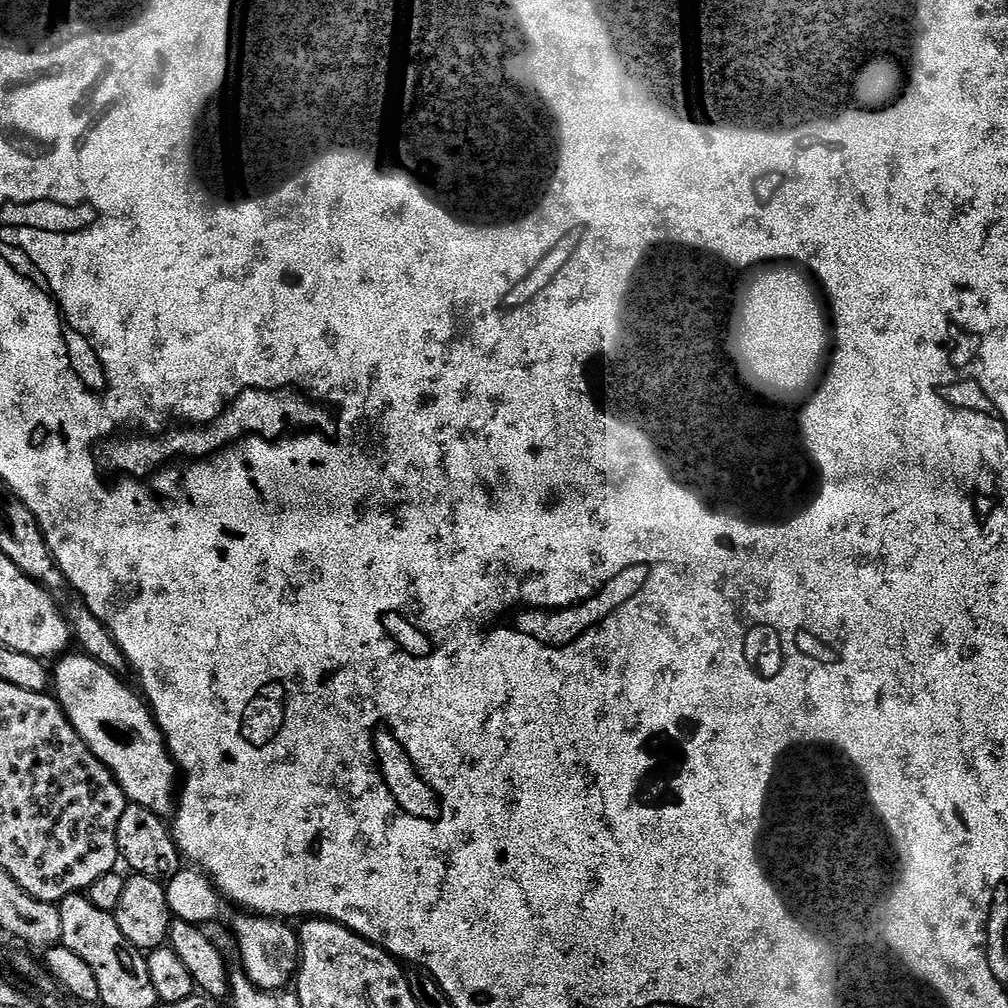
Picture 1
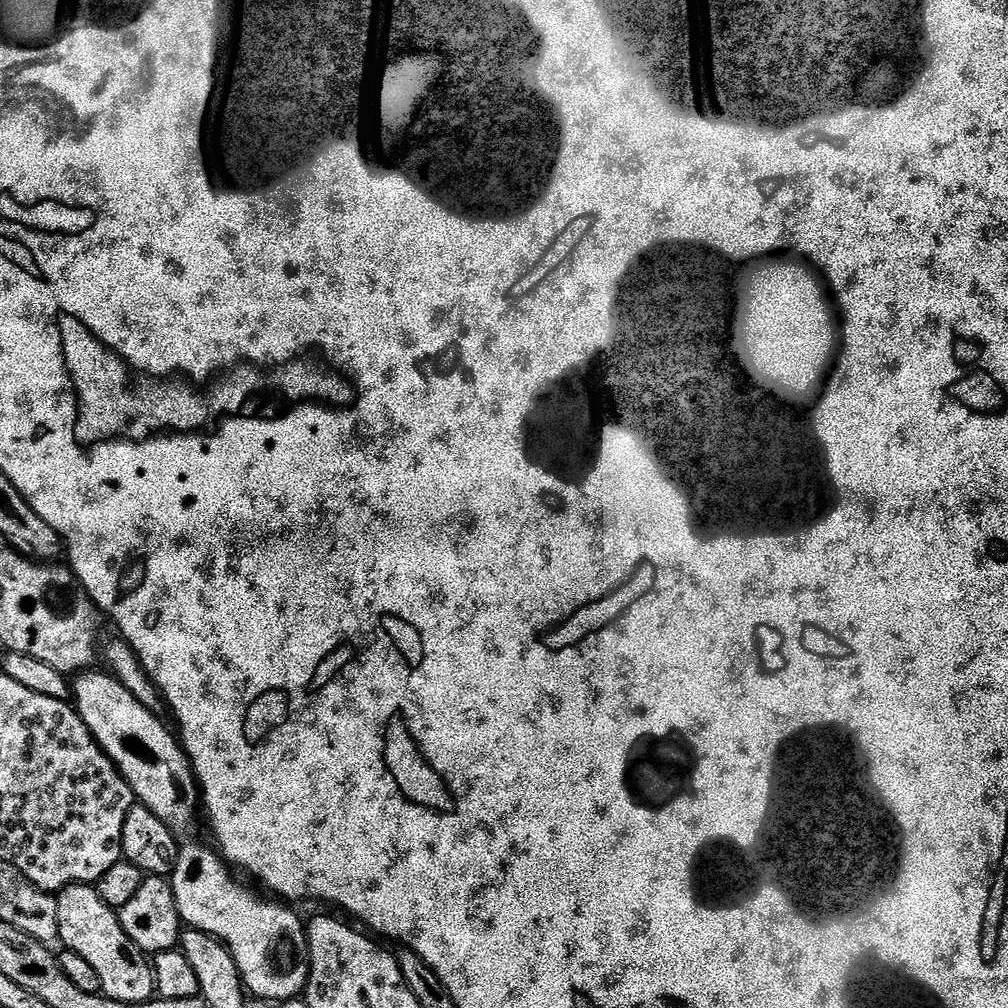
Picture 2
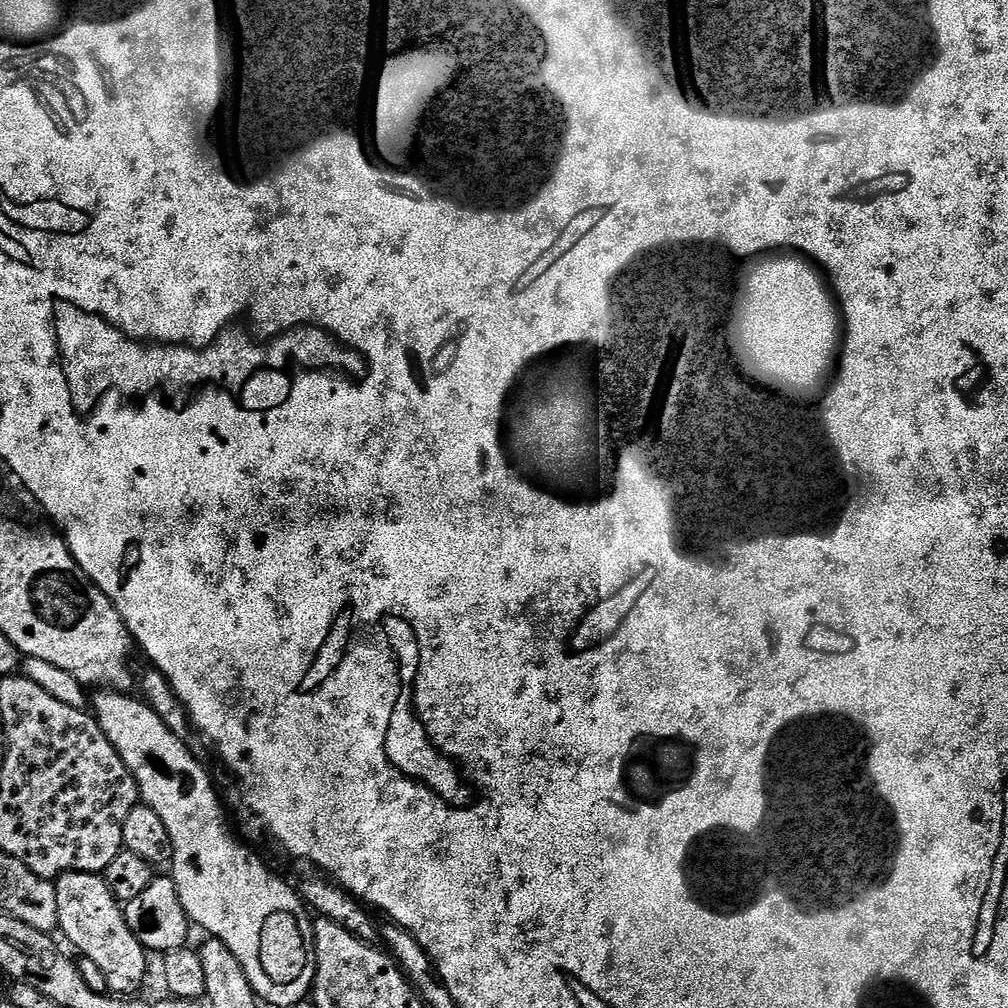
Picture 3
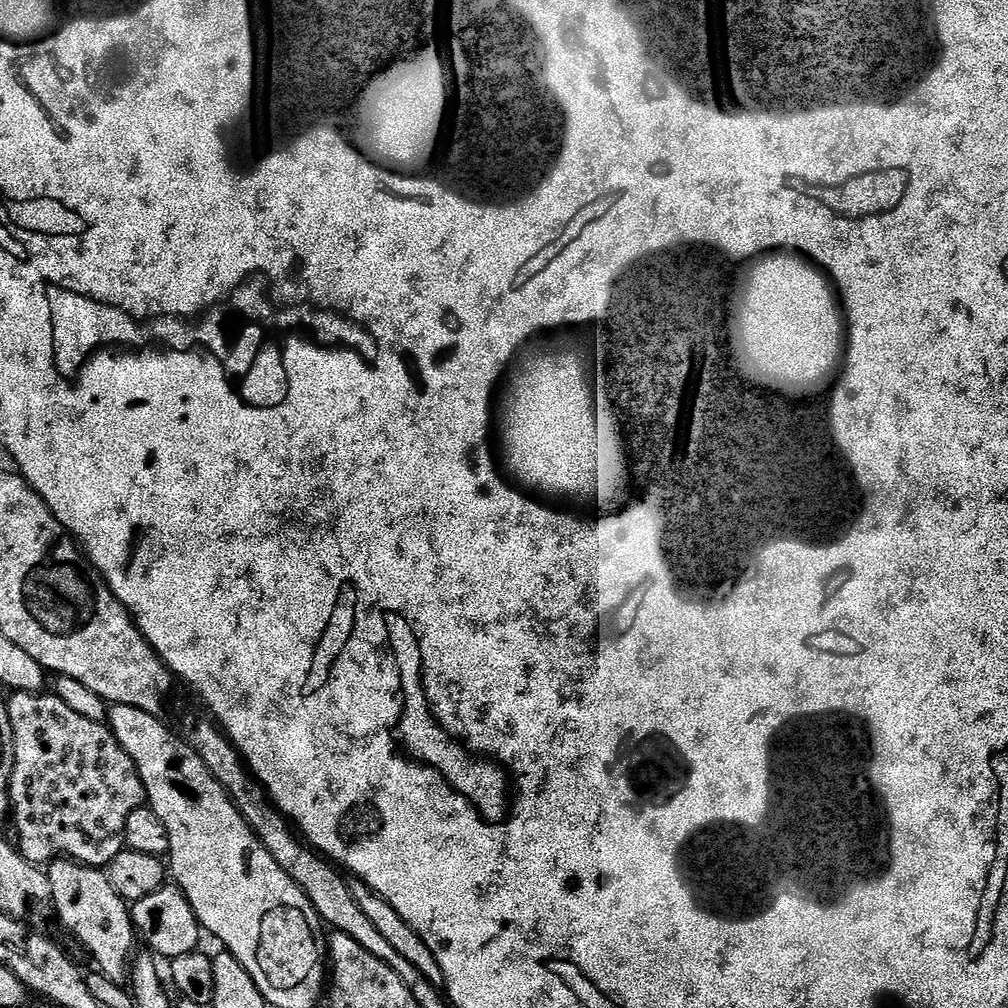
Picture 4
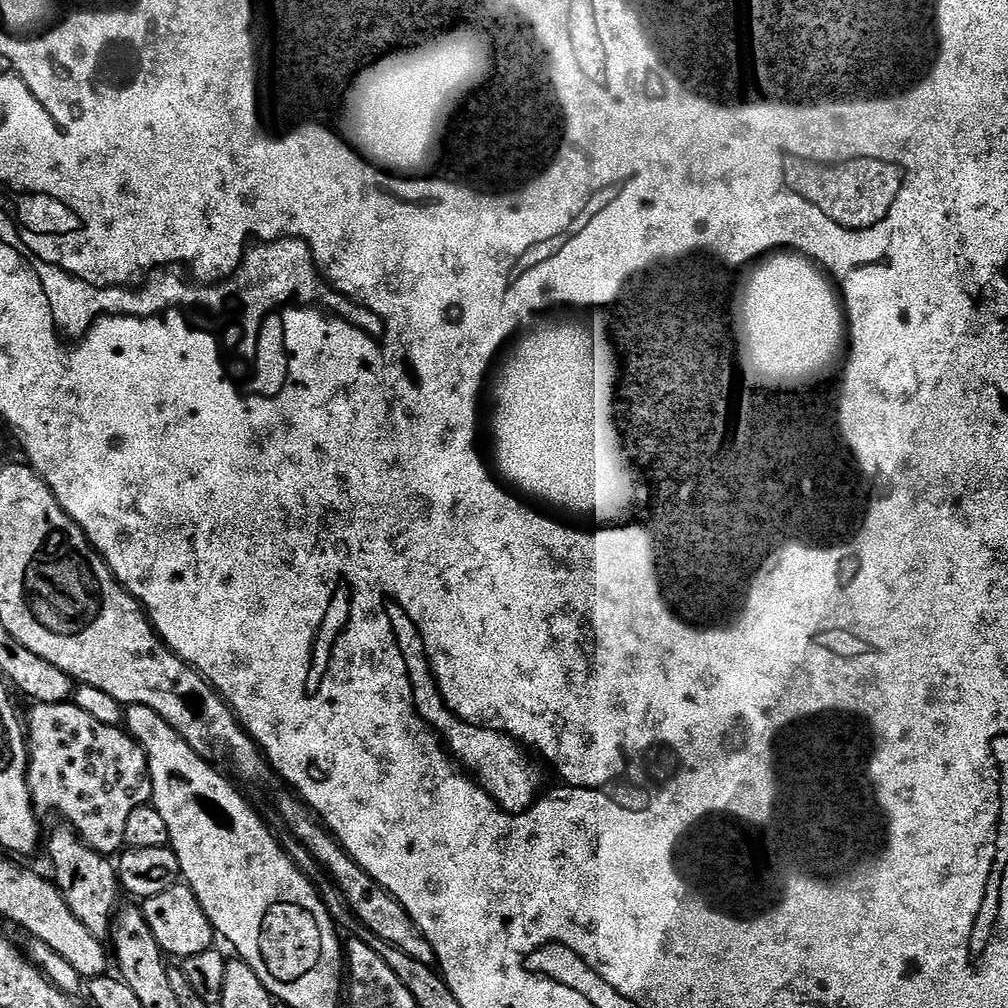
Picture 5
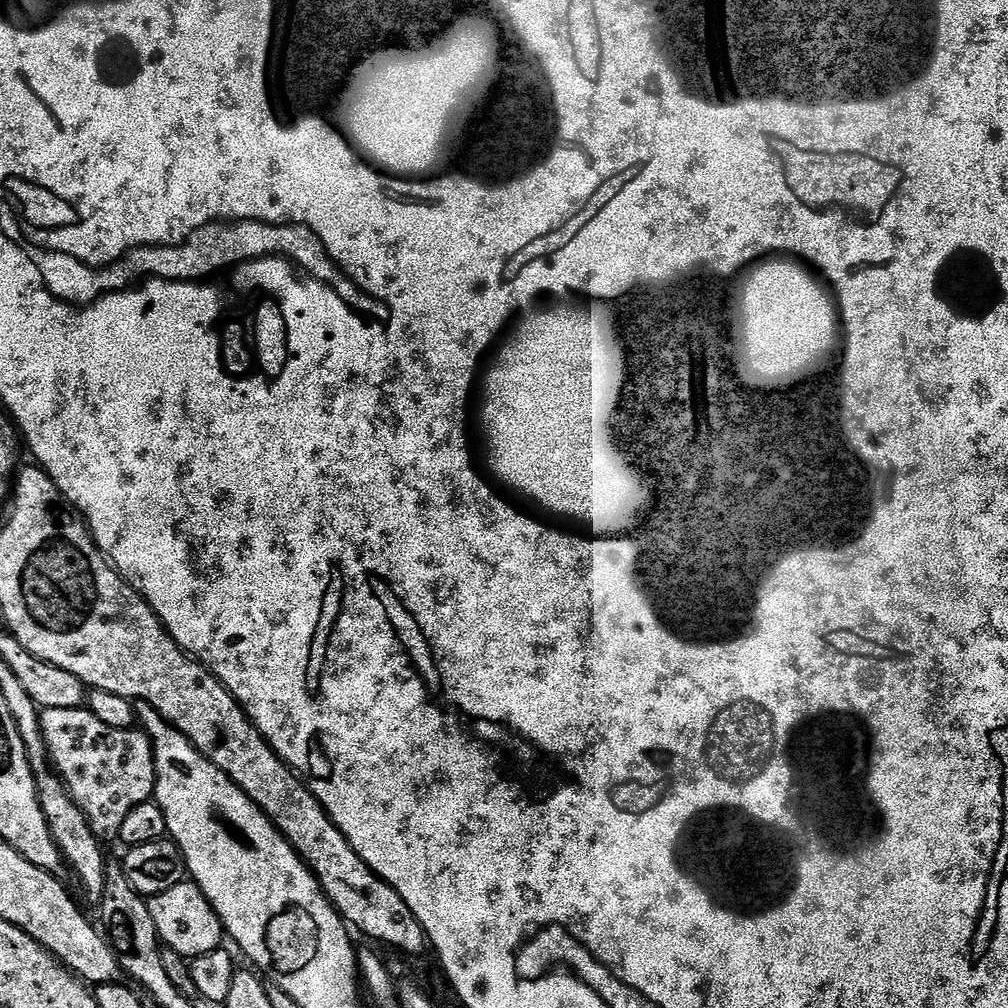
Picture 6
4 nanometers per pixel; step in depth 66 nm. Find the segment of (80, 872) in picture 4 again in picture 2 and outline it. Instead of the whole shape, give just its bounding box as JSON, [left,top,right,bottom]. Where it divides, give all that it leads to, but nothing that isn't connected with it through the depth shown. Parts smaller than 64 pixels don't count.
[56,884,156,1006]

